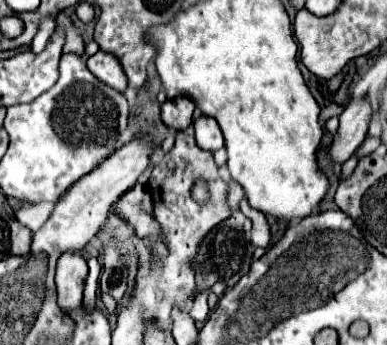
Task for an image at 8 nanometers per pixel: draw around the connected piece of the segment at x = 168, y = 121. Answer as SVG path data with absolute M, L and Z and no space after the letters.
M174 97L162 103L160 107L160 119L164 121L166 127L172 127L176 131L184 131L186 127L192 125L194 119L194 103L188 97Z

